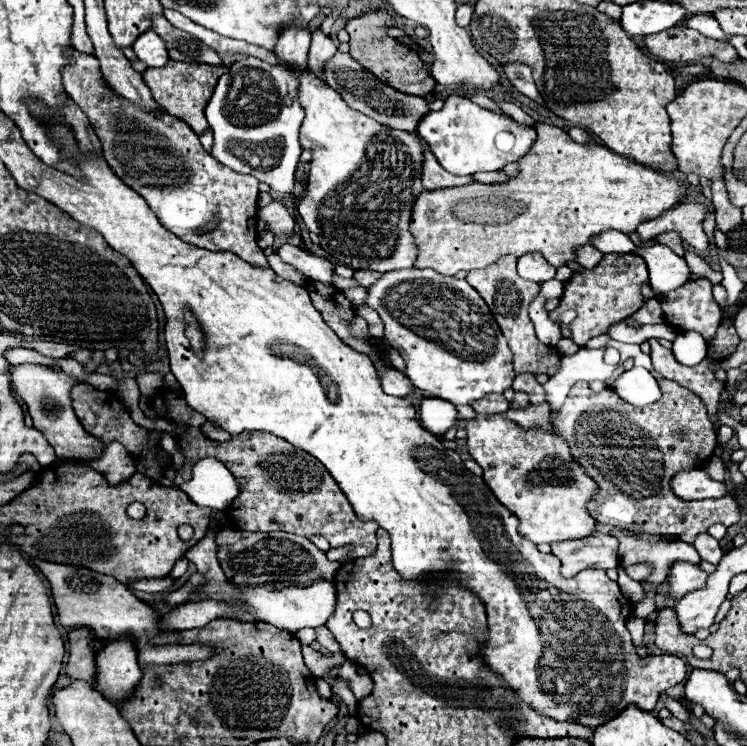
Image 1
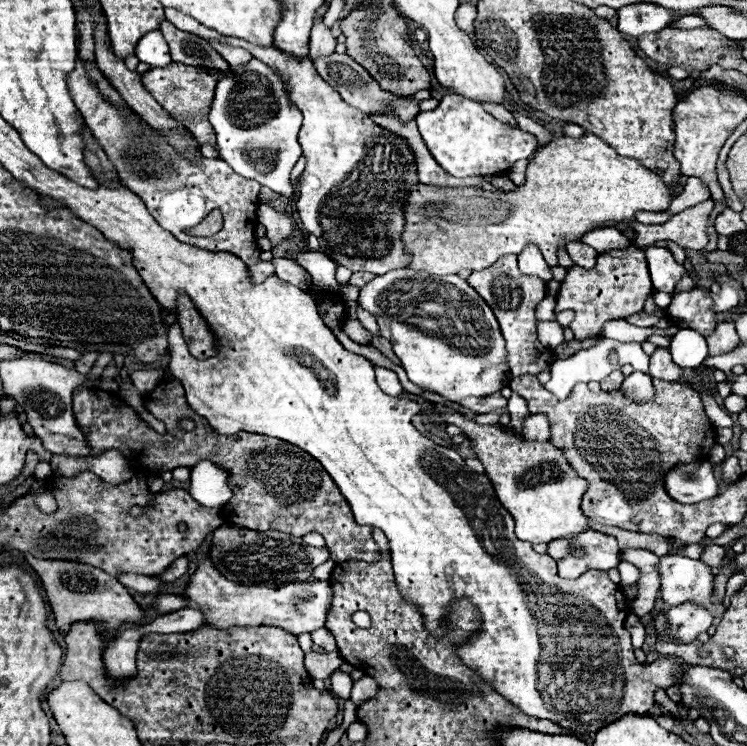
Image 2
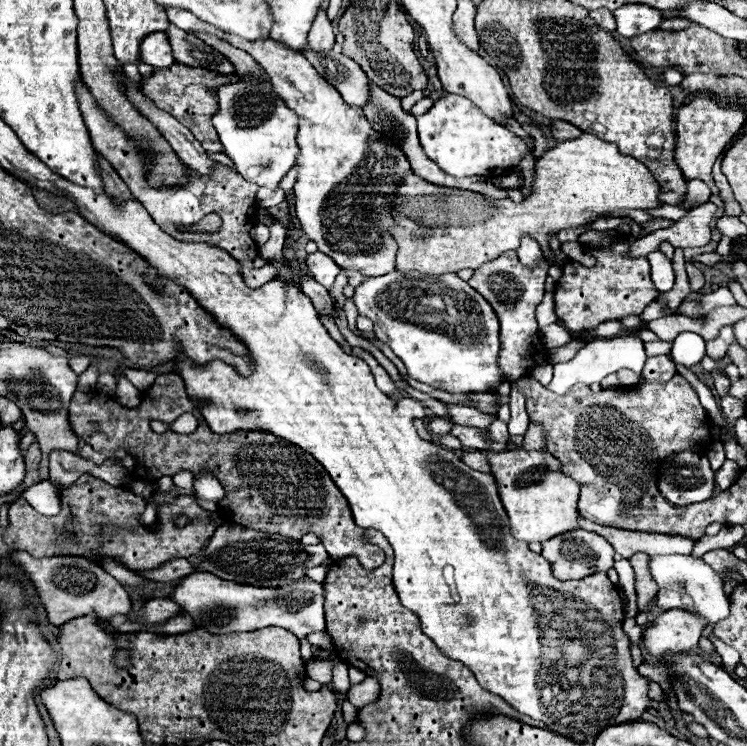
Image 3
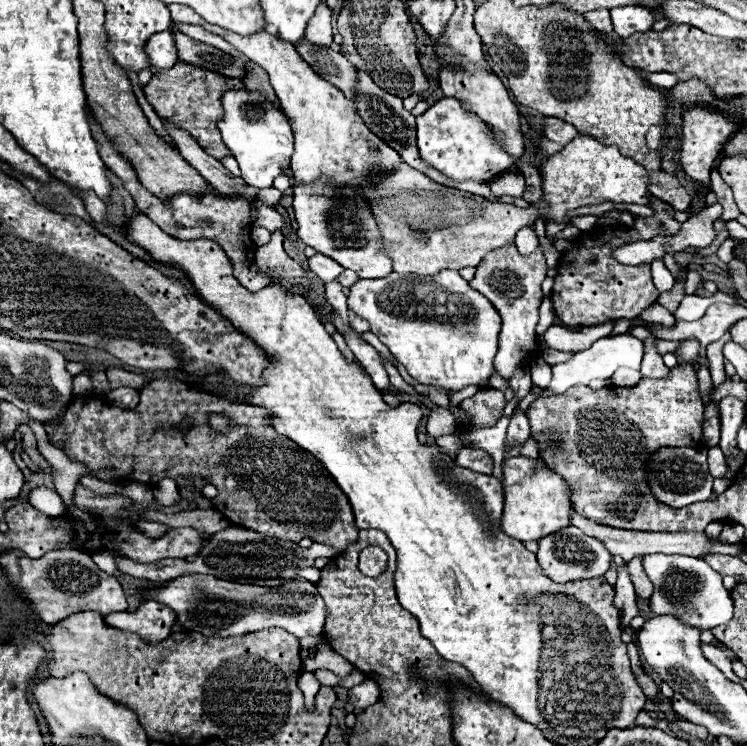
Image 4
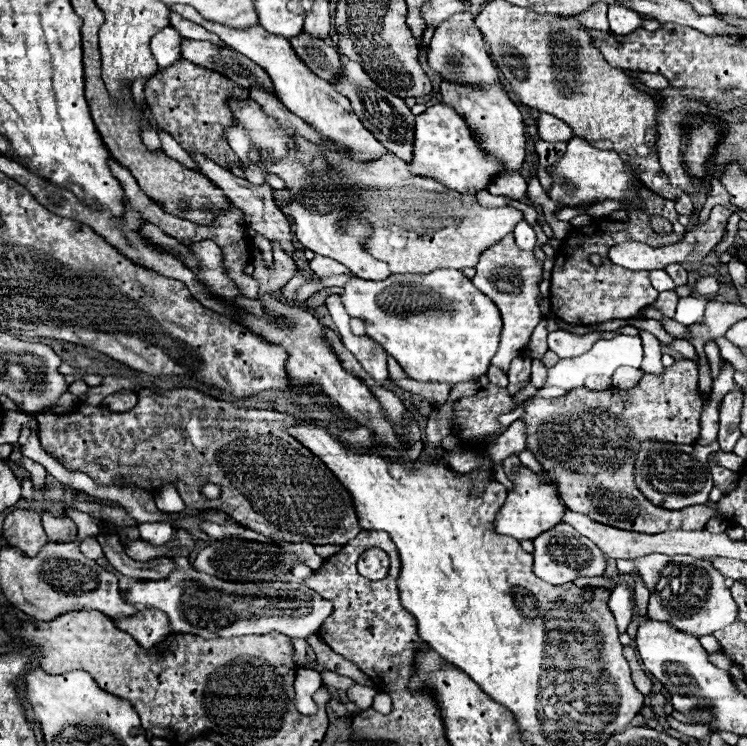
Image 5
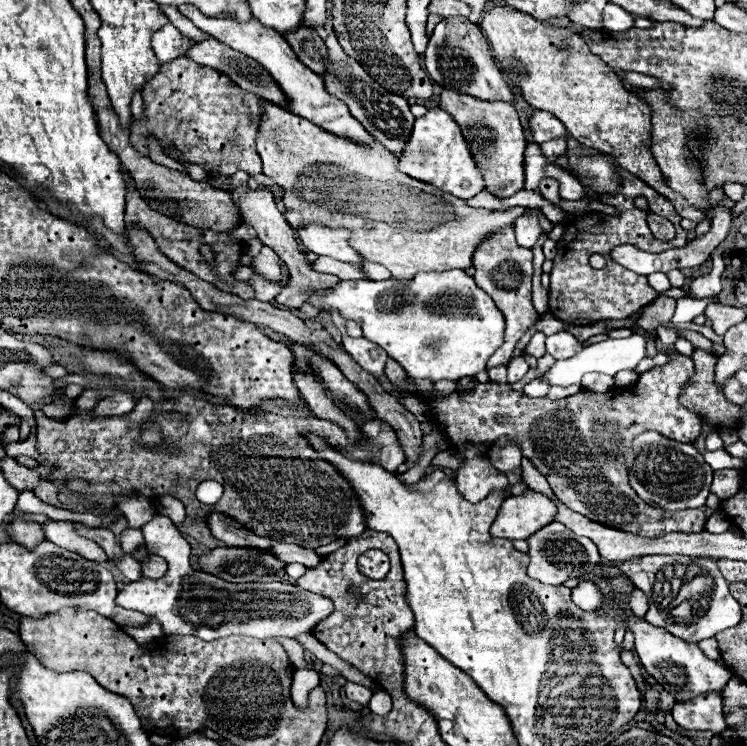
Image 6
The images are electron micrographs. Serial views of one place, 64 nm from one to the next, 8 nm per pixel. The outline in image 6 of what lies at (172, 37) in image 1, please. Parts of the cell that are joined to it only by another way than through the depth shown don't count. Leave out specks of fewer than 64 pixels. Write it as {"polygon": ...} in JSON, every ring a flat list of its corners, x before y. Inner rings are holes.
{"polygon":[[214,38,202,40,202,44,196,42,186,52,186,56,200,66,224,72,240,88,262,96,272,104,288,108,286,98,282,96,278,84,274,84,274,78,258,62,250,60,248,56,242,56,240,52,234,52,232,48,226,48,226,44,218,44,218,40]]}

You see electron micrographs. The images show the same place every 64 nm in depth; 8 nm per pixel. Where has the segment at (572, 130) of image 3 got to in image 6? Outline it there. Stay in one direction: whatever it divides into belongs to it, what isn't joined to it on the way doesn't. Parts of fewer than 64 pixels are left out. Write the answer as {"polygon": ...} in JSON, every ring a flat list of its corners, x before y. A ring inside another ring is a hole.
{"polygon":[[536,110,530,118,530,130,534,134,534,142,548,142,548,140,558,140,558,138,568,138,568,132,564,124,552,116,550,112]]}

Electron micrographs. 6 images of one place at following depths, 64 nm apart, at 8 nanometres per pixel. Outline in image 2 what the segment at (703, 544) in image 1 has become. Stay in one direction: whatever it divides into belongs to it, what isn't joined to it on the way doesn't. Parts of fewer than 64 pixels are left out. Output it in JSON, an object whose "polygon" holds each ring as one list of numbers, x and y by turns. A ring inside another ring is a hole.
{"polygon":[[708,544,708,546,704,548,700,560,702,560,704,564,708,564,708,566,720,568,722,562,724,562,724,558,726,558,726,550,724,550,722,546,718,546,718,544]]}

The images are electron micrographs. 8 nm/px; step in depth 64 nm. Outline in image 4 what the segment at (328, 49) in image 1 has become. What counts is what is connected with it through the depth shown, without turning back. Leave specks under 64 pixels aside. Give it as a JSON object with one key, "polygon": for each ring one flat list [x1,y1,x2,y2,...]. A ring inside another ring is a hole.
{"polygon":[[322,2,316,8,316,14,310,18,308,28,306,28,306,40,316,44,316,46,330,46,332,44,332,24,330,24,330,10]]}

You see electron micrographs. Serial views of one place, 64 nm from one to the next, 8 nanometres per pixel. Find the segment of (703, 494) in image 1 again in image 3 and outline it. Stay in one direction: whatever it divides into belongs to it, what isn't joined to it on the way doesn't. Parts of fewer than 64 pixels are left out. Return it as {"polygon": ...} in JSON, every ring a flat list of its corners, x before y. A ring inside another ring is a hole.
{"polygon":[[682,452,670,458,670,462,666,460,660,466,658,476,658,488,666,500,676,506,688,506,714,496,714,470,706,456,700,458,692,452]]}

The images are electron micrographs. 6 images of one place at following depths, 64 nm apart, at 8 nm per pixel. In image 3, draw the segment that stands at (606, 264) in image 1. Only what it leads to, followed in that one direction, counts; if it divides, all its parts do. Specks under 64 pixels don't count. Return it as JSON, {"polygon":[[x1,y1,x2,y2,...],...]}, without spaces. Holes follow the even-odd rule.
{"polygon":[[624,238,610,248,590,248,596,258,594,268,584,268,582,264,568,260,562,264,562,278,556,282,554,300,556,314,564,320,564,326,572,334,586,334,606,320,622,320,626,316,642,314,646,304,656,300,658,290,650,280,650,264,646,258,628,258,628,246,636,238]]}

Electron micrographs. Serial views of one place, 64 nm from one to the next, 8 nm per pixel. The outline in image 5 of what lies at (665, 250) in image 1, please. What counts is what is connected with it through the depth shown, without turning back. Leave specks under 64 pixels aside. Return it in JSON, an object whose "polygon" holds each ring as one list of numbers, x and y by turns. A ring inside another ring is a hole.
{"polygon":[[652,270,652,272,650,272,650,280,652,280,652,286,654,286,658,292,674,290,674,288,676,288,676,284,674,284,672,278,666,274,666,270]]}

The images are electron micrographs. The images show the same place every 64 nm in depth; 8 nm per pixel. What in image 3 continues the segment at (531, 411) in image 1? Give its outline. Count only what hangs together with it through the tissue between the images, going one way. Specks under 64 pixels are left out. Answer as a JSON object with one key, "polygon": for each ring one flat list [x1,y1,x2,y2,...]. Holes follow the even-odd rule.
{"polygon":[[530,422,528,430,524,434,524,444,522,446,534,450,534,448,544,448,544,444,546,444,546,432,544,432,544,428,540,424]]}

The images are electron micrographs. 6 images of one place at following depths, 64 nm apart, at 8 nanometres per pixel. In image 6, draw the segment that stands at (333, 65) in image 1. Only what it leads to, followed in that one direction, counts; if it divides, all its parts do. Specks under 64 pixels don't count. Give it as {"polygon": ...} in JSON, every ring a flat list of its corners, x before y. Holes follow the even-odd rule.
{"polygon":[[298,28,298,32,290,32,290,36,284,36,288,44,294,48,296,56,318,76,324,76,328,60,328,50,324,40,318,36,316,30,310,28]]}

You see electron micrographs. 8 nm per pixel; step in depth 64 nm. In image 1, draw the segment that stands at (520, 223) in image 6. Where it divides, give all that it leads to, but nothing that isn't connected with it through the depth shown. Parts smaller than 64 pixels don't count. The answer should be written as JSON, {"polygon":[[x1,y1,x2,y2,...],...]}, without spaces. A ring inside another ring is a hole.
{"polygon":[[530,252,530,256,518,258,518,274,524,280,546,282,546,280,552,280,556,276,556,268,546,264,546,260,542,256,538,256,538,252]]}

